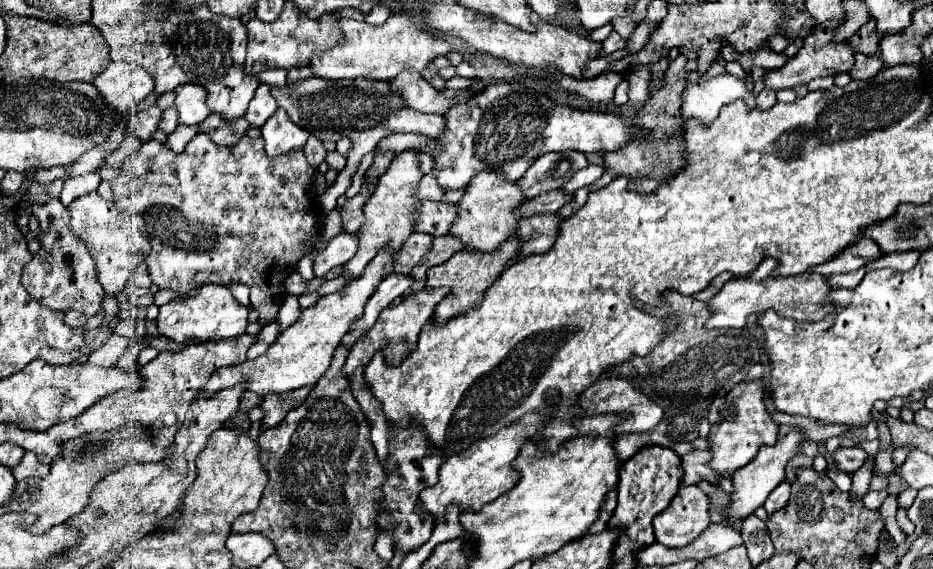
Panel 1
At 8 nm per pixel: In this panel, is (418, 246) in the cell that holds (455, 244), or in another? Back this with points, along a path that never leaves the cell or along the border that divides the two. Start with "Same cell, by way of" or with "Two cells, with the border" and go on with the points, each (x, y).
Two cells, with the border (408, 274), (421, 261), (425, 253), (431, 249), (434, 238)

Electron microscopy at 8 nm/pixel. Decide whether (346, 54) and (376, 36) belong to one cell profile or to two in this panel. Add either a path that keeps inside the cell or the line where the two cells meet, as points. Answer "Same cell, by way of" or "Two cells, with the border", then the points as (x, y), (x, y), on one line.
Same cell, by way of (364, 48)

